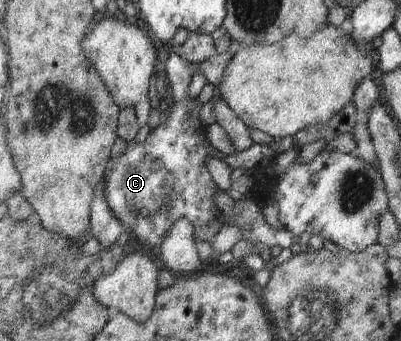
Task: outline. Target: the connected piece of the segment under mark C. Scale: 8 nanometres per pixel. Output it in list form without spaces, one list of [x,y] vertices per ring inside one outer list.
[[[175,51],[170,55],[166,77],[172,93],[172,112],[163,117],[145,142],[128,142],[125,150],[107,163],[103,175],[103,192],[111,198],[112,213],[130,233],[130,239],[136,237],[151,248],[161,245],[172,226],[182,218],[192,224],[195,241],[202,239],[210,244],[224,226],[214,199],[218,187],[205,164],[212,145],[200,133],[201,119],[195,113],[201,105],[196,98],[188,97],[192,71]]]

